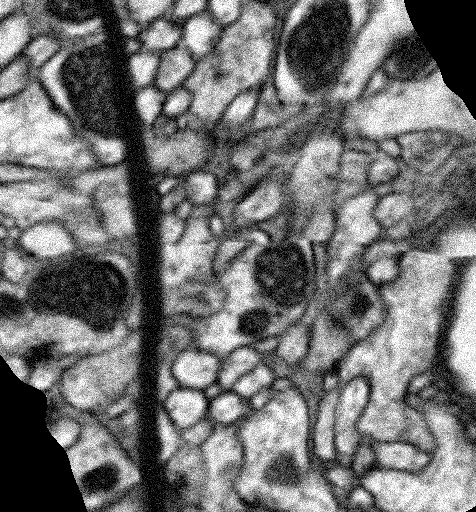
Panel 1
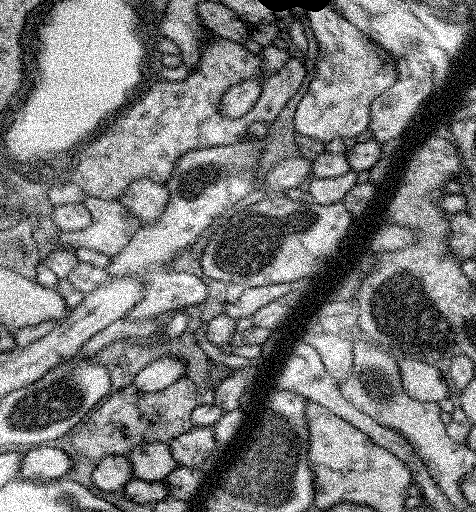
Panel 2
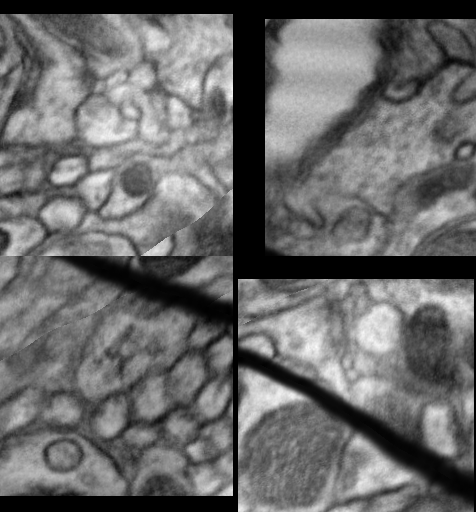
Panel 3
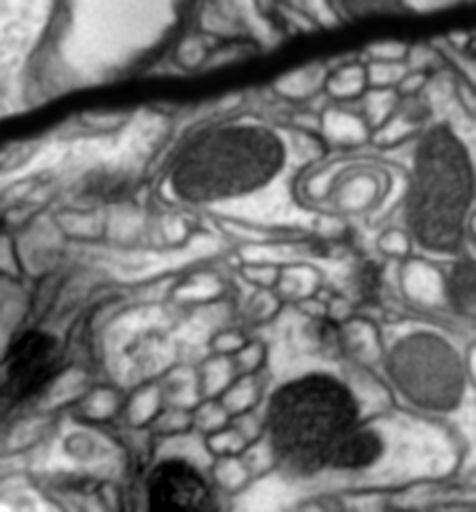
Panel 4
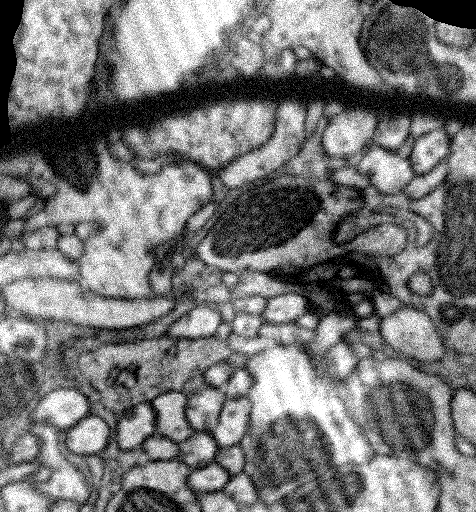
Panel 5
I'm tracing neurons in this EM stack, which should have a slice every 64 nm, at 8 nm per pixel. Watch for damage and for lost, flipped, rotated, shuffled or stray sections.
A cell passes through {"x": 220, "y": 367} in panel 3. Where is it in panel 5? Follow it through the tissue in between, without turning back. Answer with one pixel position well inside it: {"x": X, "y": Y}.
{"x": 240, "y": 384}

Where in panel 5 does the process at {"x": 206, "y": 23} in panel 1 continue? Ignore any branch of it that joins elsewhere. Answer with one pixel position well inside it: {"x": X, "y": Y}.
{"x": 171, "y": 408}

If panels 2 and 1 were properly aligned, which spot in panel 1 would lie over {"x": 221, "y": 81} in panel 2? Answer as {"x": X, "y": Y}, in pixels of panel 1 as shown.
{"x": 377, "y": 402}

